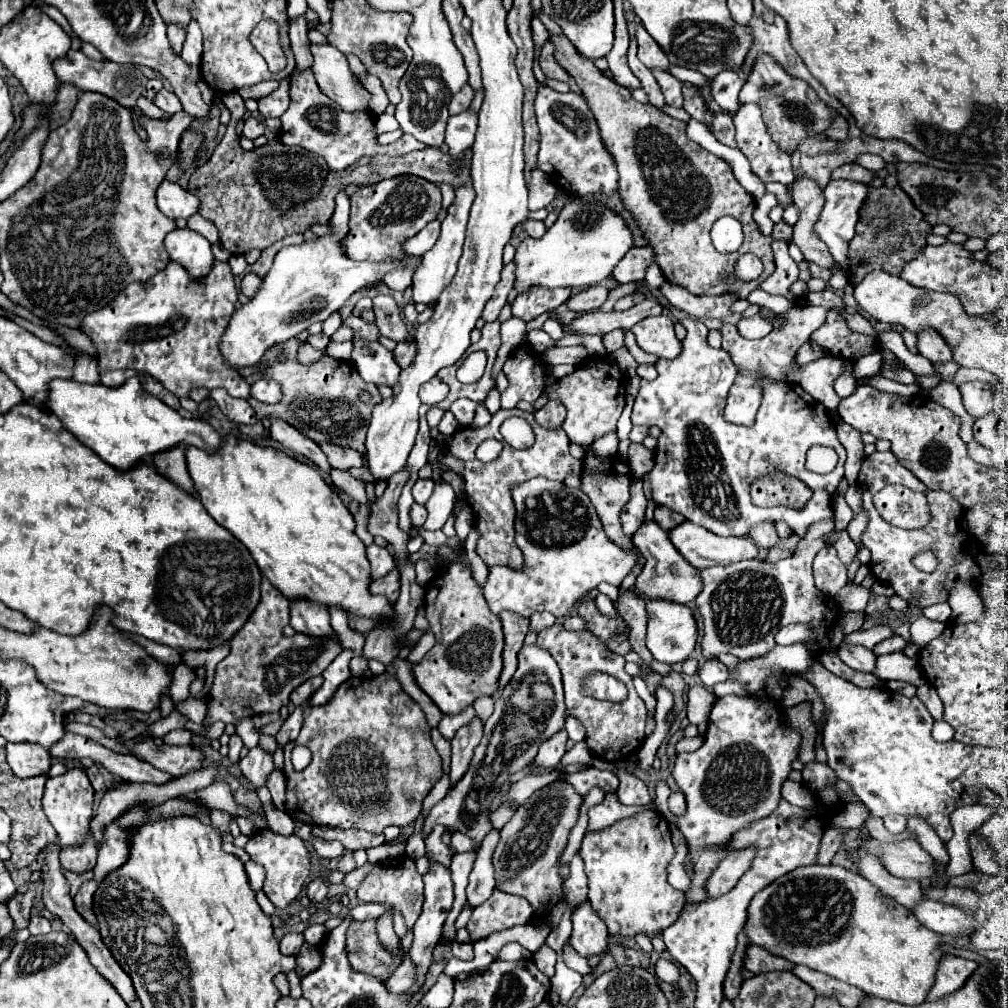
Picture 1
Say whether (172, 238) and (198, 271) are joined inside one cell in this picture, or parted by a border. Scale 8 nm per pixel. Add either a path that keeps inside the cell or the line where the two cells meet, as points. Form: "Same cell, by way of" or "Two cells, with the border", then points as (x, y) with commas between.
Same cell, by way of (186, 255), (192, 268)

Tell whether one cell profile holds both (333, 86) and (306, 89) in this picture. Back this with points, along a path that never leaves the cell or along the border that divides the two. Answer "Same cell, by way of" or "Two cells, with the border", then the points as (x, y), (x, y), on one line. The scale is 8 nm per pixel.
Two cells, with the border (312, 70), (318, 87), (332, 101), (338, 103), (344, 111), (350, 113), (361, 111), (373, 118)

